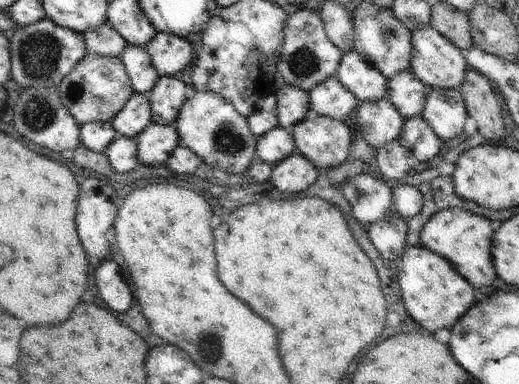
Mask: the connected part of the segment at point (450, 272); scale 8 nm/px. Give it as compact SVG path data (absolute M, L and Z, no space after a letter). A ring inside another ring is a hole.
M419 244L406 247L399 258L399 265L398 283L403 302L422 332L433 335L439 328L453 328L453 324L477 302L479 291L437 252Z

